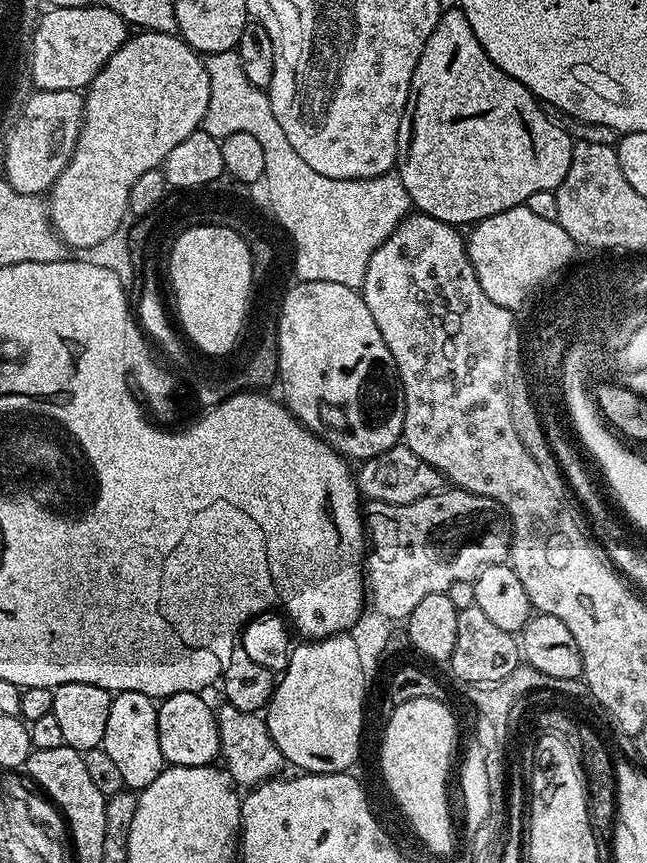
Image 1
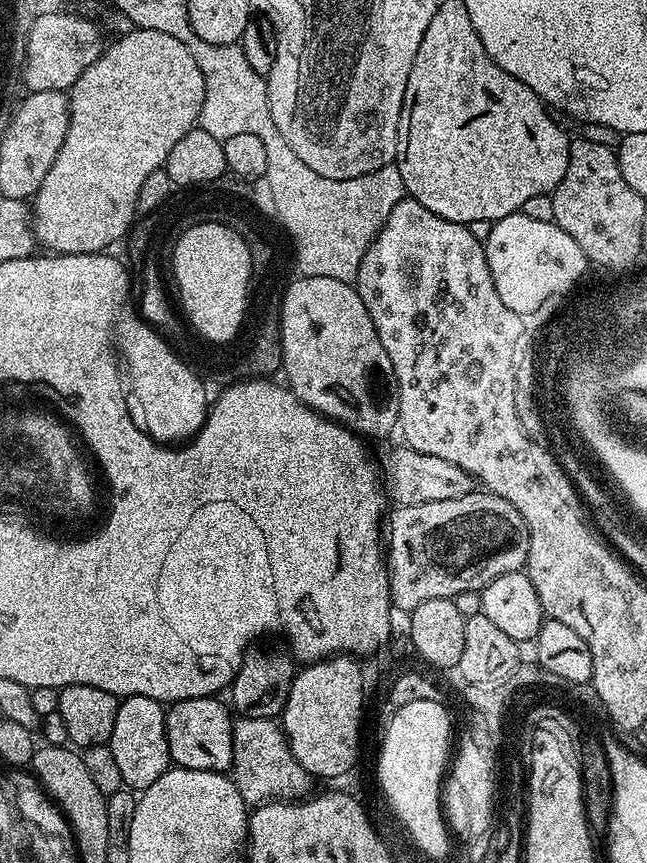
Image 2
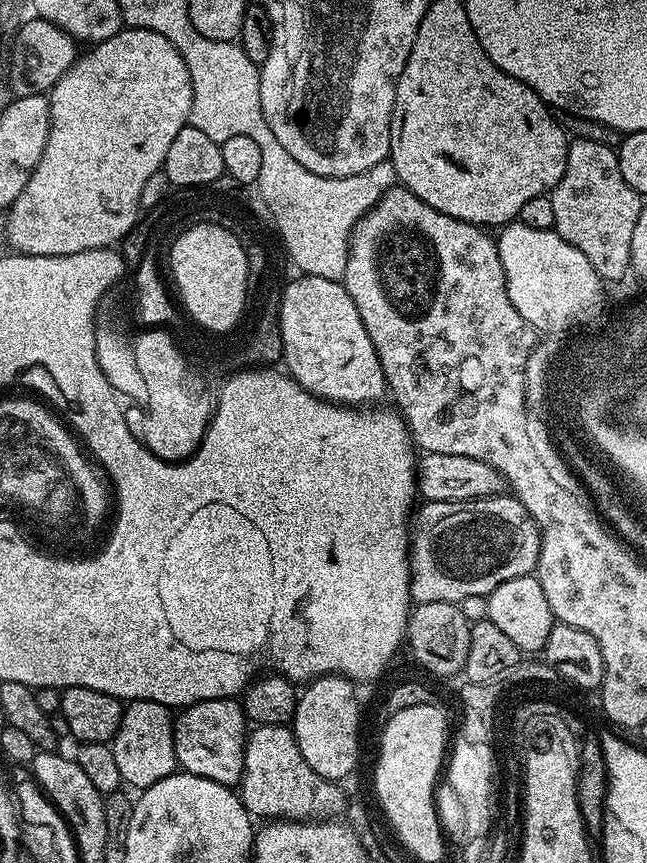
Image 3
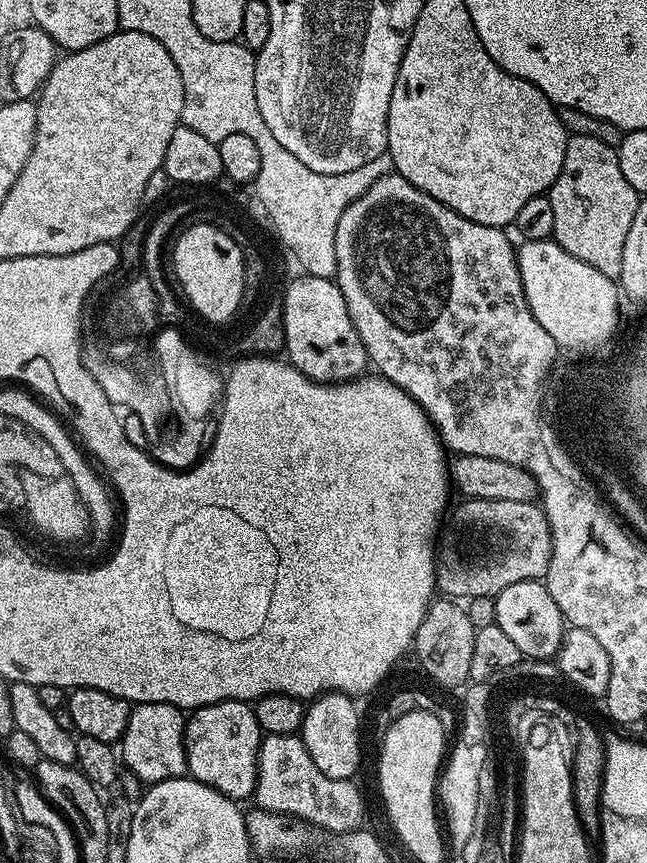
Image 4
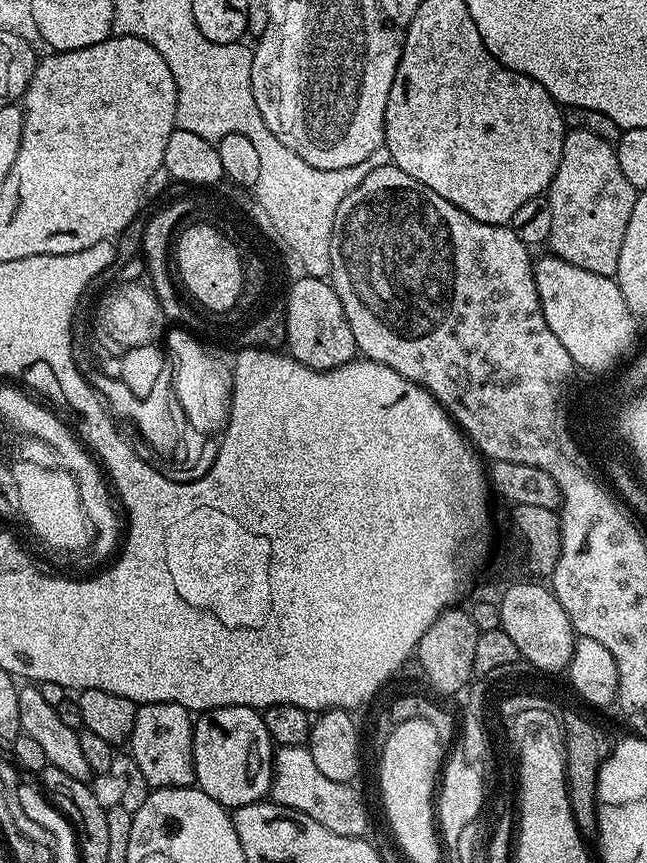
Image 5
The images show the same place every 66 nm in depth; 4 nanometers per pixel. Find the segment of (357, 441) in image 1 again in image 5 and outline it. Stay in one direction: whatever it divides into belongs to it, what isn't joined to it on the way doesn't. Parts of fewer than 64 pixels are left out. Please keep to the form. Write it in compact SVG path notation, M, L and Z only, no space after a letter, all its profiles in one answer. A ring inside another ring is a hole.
M312 280L296 285L292 293L290 321L291 335L287 338L286 348L298 362L325 372L357 359L354 334L350 334L350 322L346 322L335 288L326 288Z

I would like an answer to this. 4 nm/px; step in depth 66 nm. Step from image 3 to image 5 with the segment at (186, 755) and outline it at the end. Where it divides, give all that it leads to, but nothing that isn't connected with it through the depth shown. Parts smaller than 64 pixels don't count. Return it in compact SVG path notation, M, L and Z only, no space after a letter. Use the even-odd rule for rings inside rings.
M215 708L199 713L192 726L192 753L198 787L220 804L239 806L254 803L265 793L271 793L274 745L270 734L264 731L264 717L258 714L257 709Z

